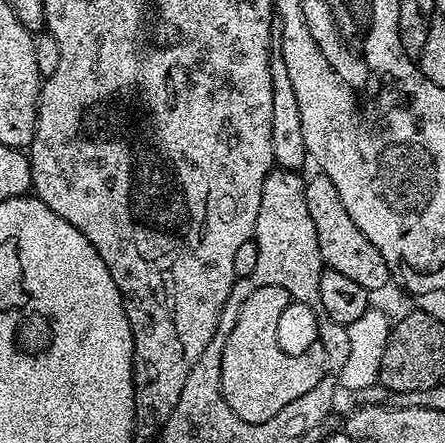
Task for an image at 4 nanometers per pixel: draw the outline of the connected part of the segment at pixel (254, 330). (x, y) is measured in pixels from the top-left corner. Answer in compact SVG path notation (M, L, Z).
M265 285L250 293L244 303L238 306L235 322L229 327L229 334L221 345L221 390L232 412L246 423L266 423L281 408L287 407L293 400L310 392L327 373L326 353L321 344L314 345L298 355L282 352L276 342L278 316L292 301L290 291L279 285Z

